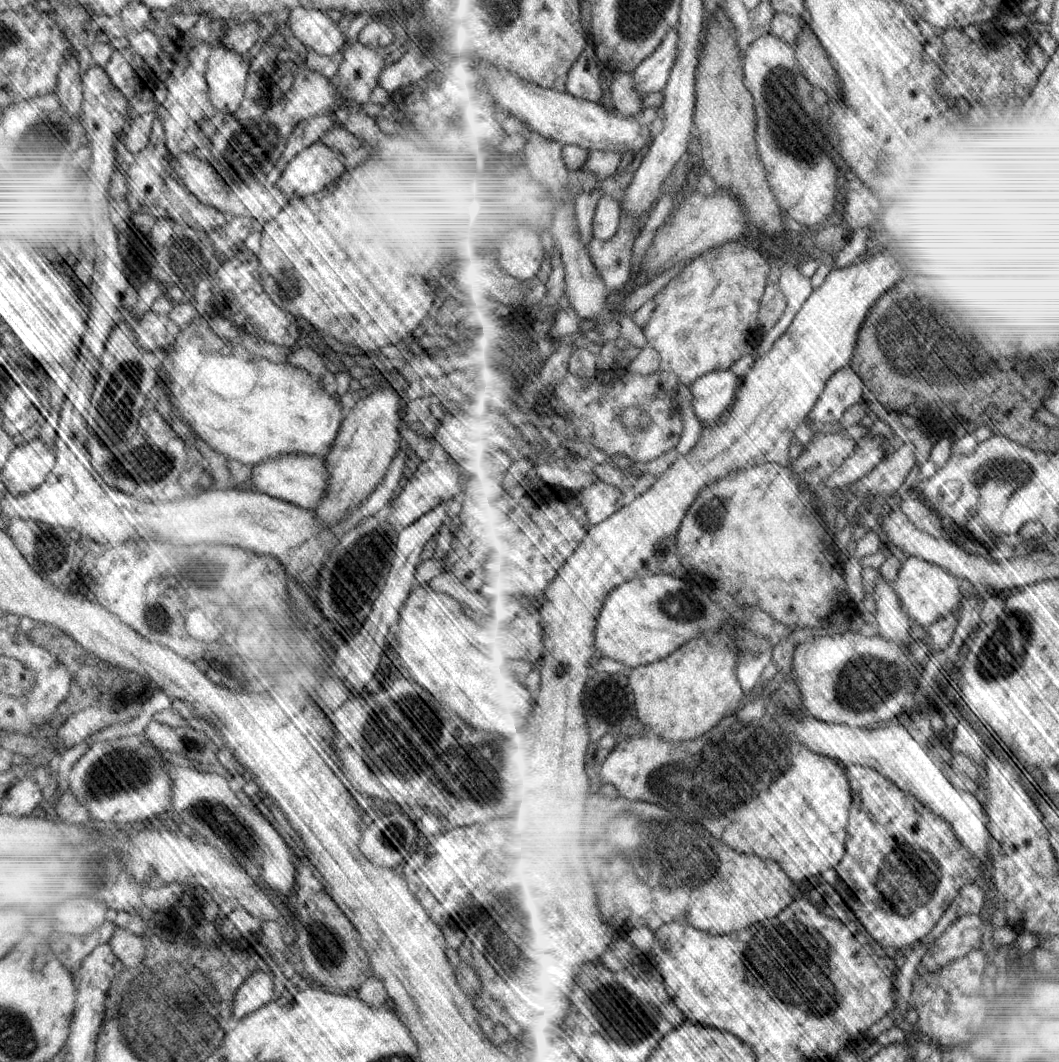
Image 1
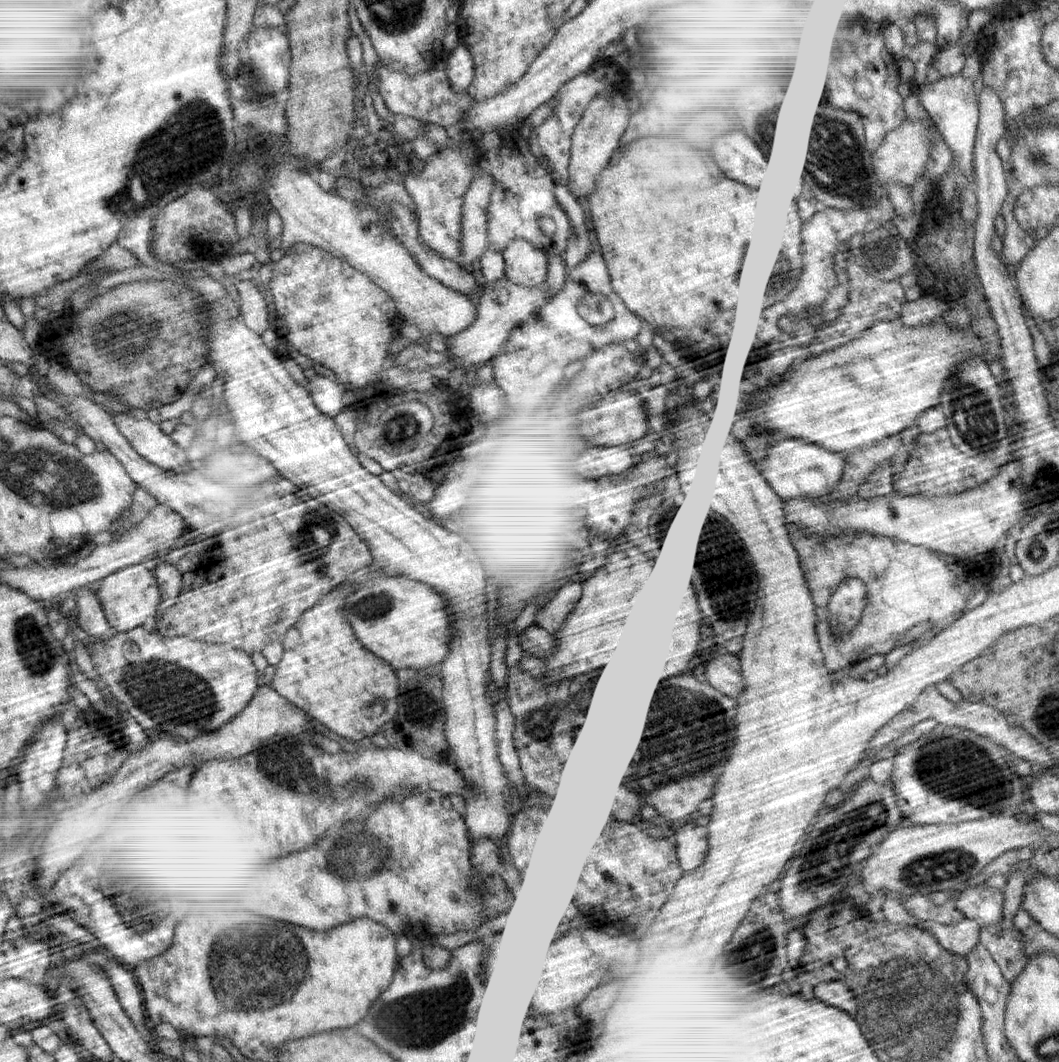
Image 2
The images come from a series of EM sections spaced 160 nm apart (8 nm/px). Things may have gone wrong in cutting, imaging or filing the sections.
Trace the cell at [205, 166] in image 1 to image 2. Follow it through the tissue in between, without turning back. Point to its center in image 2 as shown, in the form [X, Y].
[903, 156]

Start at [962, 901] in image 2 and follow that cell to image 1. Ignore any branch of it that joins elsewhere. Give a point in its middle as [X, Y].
[75, 916]

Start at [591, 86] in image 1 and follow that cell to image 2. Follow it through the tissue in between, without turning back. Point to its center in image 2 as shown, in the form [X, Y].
[459, 64]

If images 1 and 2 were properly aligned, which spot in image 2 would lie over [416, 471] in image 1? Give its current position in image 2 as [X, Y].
[636, 460]

